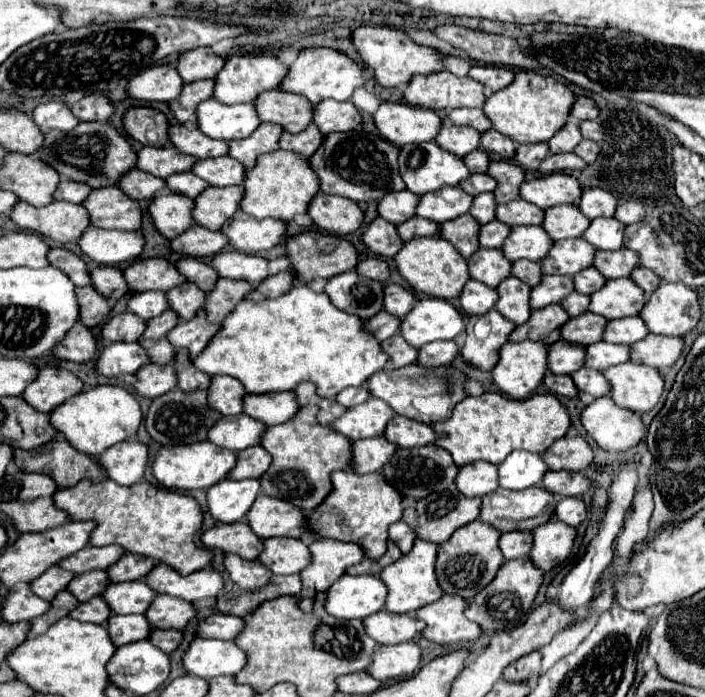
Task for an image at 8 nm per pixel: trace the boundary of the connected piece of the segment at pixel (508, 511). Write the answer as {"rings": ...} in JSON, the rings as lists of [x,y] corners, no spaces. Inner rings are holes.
{"rings":[[[498,487],[498,491],[492,491],[492,495],[484,495],[482,497],[482,509],[480,509],[480,519],[484,523],[490,523],[492,527],[496,527],[502,533],[508,531],[532,531],[538,525],[548,523],[554,517],[554,509],[556,509],[556,495],[546,491],[544,487],[530,487],[524,491],[510,491],[510,489],[502,489]]]}

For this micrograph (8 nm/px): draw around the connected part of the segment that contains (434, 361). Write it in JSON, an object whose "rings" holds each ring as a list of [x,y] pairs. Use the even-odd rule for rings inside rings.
{"rings":[[[432,341],[420,349],[418,363],[424,363],[426,367],[450,365],[458,353],[460,353],[458,341]]]}

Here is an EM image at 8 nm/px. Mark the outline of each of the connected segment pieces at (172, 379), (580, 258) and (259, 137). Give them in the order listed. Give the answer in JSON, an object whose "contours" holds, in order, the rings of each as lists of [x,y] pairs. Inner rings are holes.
{"contours":[[[[148,363],[136,373],[138,381],[134,383],[134,389],[142,397],[160,397],[176,387],[176,371],[174,365],[156,365]]],[[[564,239],[556,241],[552,253],[544,261],[546,275],[576,275],[586,267],[594,265],[596,247],[592,247],[586,239]]],[[[262,123],[250,137],[230,143],[230,157],[240,159],[240,163],[244,163],[246,169],[252,169],[260,155],[280,149],[278,139],[282,133],[284,127],[274,123]]]]}

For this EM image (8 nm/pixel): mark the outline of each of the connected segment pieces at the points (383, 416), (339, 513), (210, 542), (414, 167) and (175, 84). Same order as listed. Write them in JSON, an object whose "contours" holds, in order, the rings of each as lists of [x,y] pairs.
{"contours":[[[[372,397],[368,403],[356,405],[348,409],[340,419],[336,419],[330,427],[346,435],[348,439],[364,439],[364,437],[378,437],[384,435],[388,421],[394,417],[392,407],[388,403]]],[[[352,469],[336,471],[332,473],[332,483],[334,489],[328,495],[328,499],[324,499],[324,503],[318,509],[310,511],[312,533],[318,539],[326,537],[360,543],[368,551],[368,557],[380,559],[386,553],[388,527],[402,519],[404,495],[396,487],[392,487],[382,473],[358,475]]],[[[236,521],[228,525],[218,523],[216,527],[208,529],[200,539],[208,549],[236,553],[244,559],[258,559],[264,549],[264,541],[248,527],[246,521]]],[[[434,141],[418,143],[418,145],[404,145],[402,151],[400,151],[398,165],[400,165],[400,175],[406,183],[406,189],[416,193],[416,195],[438,191],[444,185],[458,185],[460,181],[464,181],[470,175],[464,159],[460,159],[458,155],[452,155],[446,149],[438,147]]],[[[156,65],[128,83],[128,93],[140,101],[172,101],[184,87],[182,77],[174,65]]]]}

